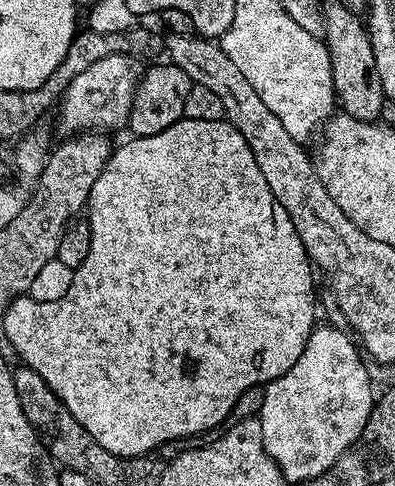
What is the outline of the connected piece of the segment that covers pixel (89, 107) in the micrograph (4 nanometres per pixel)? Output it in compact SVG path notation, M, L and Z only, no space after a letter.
M118 54L105 56L105 60L97 60L97 64L90 66L86 72L80 72L73 84L69 84L57 106L59 126L64 130L62 133L70 136L84 132L112 132L111 130L124 129L144 69L144 63L140 59L131 54Z

